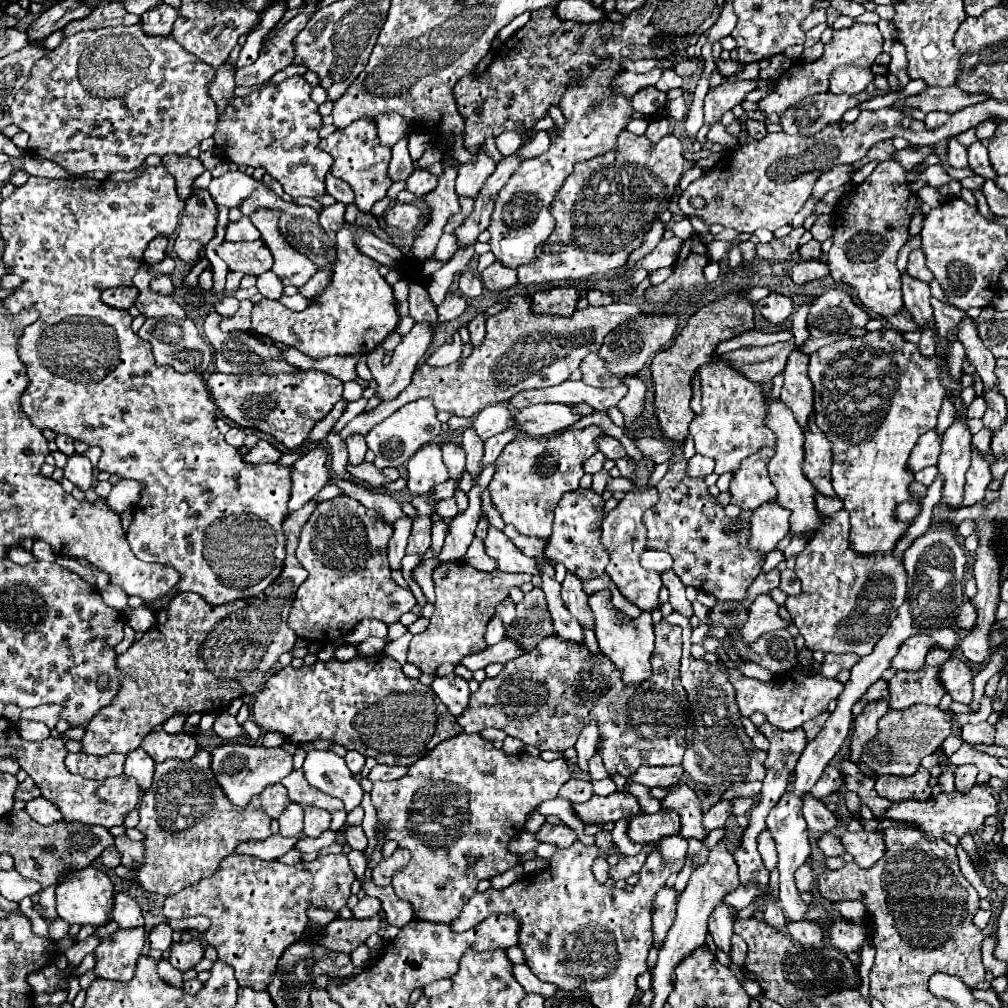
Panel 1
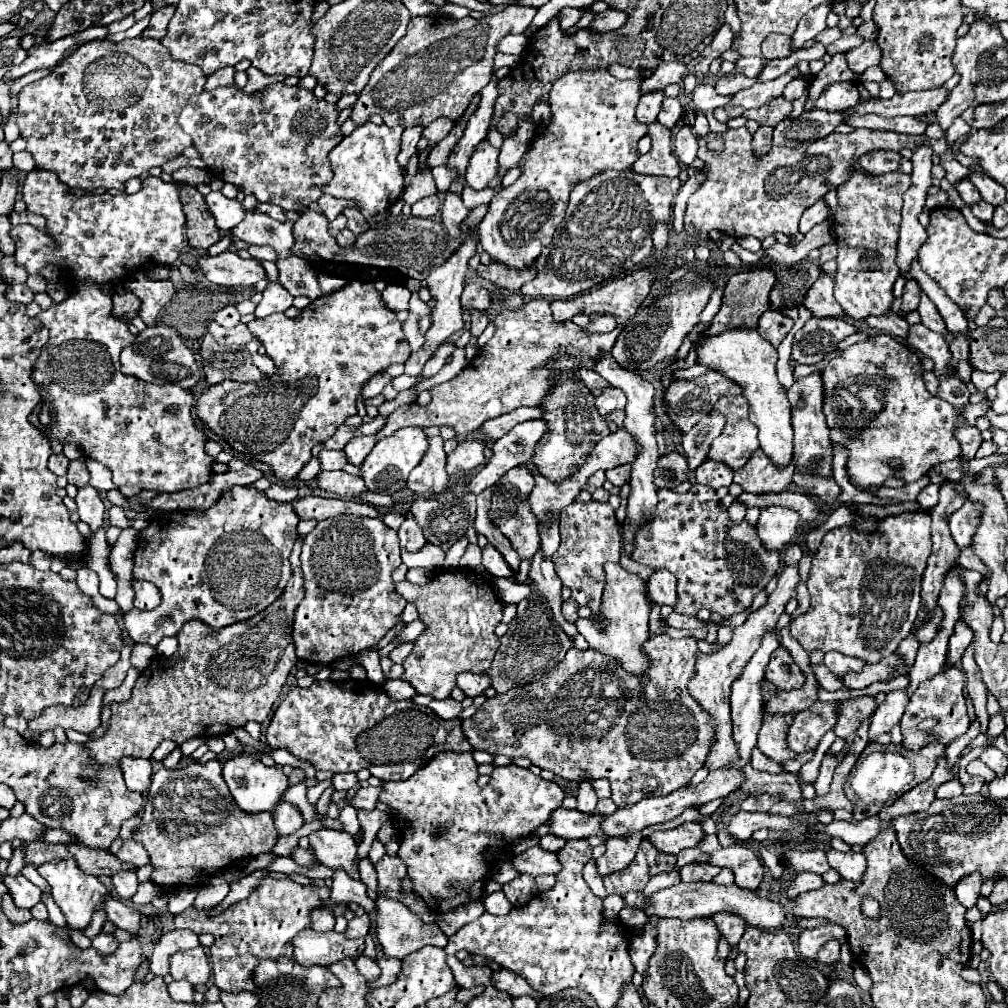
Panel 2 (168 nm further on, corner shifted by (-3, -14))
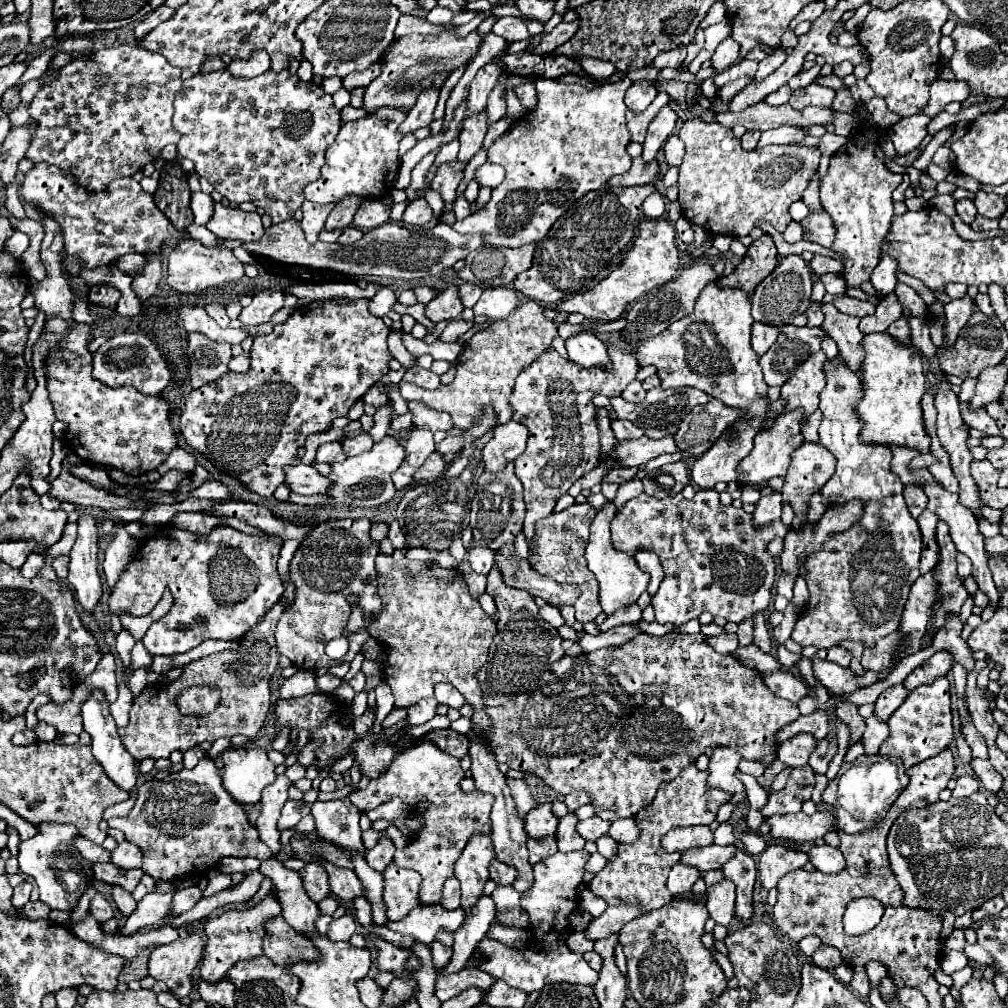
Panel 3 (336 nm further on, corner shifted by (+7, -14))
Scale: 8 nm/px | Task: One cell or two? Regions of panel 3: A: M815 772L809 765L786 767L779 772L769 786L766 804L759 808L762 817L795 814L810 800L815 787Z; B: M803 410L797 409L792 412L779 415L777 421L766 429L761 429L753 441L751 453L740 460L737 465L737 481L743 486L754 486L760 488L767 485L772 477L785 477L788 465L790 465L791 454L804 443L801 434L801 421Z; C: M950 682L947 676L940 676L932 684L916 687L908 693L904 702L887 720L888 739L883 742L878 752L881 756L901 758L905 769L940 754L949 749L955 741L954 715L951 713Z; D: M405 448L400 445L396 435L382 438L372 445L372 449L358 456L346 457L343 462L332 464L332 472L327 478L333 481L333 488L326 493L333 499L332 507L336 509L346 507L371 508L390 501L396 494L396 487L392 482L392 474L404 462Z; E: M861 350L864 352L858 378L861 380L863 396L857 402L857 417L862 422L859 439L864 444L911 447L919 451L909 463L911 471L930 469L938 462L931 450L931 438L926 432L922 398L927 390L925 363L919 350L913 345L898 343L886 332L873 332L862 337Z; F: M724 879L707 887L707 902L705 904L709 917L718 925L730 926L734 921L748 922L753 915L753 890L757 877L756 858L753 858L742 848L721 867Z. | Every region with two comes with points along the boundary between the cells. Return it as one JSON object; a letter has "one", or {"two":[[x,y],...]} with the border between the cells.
{"A":{"two":[[791,768],[783,787],[769,793]]},"B":"one","C":"one","D":"one","E":"one","F":{"two":[[724,879],[729,879],[733,883],[735,895],[734,909],[738,919]]}}

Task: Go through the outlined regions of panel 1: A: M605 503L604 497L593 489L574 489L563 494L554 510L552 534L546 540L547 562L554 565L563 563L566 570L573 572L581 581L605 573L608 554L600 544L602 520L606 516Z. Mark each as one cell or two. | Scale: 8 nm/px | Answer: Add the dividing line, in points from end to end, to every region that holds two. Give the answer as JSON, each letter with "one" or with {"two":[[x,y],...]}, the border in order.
{"A":"one"}

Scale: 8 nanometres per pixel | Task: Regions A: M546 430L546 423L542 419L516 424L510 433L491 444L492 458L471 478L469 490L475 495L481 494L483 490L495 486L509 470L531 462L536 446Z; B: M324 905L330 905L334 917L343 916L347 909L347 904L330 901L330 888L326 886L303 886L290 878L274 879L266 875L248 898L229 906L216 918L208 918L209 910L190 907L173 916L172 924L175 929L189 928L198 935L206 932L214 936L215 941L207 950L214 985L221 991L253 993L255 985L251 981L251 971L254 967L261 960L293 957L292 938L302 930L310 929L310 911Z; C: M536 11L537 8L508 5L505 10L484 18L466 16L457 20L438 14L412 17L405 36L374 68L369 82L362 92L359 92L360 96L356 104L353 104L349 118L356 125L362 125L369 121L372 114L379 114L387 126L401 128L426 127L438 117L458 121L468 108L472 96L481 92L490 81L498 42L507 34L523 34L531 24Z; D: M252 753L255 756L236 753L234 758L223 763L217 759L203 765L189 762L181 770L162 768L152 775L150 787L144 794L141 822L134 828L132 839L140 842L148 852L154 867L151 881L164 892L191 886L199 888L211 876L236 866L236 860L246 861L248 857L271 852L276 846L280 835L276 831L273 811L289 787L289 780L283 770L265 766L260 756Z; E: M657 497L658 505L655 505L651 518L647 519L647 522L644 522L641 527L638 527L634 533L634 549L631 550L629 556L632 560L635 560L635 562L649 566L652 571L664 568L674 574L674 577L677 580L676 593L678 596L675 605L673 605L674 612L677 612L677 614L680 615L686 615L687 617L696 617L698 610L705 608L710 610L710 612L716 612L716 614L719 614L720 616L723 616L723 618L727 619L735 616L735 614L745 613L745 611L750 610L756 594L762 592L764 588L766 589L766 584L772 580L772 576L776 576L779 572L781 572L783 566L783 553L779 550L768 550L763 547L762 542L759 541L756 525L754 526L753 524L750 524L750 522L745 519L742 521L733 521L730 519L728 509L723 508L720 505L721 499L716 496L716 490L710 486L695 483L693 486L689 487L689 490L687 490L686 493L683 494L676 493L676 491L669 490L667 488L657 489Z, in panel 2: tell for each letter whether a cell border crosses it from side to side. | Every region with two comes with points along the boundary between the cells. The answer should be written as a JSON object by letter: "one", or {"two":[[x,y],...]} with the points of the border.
{"A":"one","B":"one","C":"one","D":{"two":[[223,763],[221,766],[221,776],[229,793],[240,807],[249,812],[272,811]]},"E":"one"}

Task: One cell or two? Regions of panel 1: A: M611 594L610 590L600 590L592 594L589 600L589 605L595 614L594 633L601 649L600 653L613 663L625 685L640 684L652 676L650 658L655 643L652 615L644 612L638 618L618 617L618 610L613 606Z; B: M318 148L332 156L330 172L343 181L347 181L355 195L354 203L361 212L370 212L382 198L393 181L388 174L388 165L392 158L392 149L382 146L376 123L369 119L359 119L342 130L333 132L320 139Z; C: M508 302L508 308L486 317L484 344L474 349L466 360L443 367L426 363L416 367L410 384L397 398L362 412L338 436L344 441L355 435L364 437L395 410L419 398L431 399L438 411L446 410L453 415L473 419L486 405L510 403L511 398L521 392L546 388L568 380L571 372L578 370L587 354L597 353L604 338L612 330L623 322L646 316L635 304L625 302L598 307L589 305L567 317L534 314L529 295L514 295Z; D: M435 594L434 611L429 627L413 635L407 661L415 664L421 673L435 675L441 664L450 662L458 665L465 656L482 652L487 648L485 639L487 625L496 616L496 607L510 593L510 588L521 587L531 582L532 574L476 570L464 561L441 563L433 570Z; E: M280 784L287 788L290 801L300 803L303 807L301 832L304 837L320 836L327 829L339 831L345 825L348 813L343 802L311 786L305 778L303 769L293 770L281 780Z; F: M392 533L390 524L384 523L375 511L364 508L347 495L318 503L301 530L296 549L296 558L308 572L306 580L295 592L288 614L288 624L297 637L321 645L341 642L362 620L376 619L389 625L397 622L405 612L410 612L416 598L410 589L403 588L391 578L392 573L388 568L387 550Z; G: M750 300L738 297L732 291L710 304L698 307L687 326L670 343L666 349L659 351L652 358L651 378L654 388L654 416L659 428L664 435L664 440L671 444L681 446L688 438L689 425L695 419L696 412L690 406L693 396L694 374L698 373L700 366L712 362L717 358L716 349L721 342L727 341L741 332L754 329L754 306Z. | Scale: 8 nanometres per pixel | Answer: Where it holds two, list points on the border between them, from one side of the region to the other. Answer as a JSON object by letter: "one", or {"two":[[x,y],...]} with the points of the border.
{"A":"one","B":"one","C":"one","D":"one","E":{"two":[[303,807],[305,805],[317,805],[323,808],[330,815],[329,828]]},"F":"one","G":"one"}

